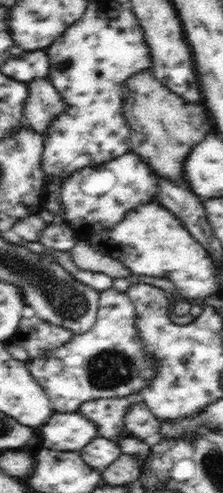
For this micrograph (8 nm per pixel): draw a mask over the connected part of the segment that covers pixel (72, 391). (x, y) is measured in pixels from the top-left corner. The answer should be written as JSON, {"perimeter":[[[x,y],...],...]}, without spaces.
{"perimeter":[[[111,287],[99,293],[99,308],[96,323],[83,334],[74,334],[70,341],[63,343],[45,356],[28,358],[25,366],[29,369],[33,380],[43,387],[50,400],[51,410],[58,413],[77,411],[81,403],[102,398],[118,398],[137,396],[146,384],[154,379],[157,365],[155,357],[147,355],[139,340],[139,331],[135,326],[135,305],[128,300],[126,287],[117,289]]]}

